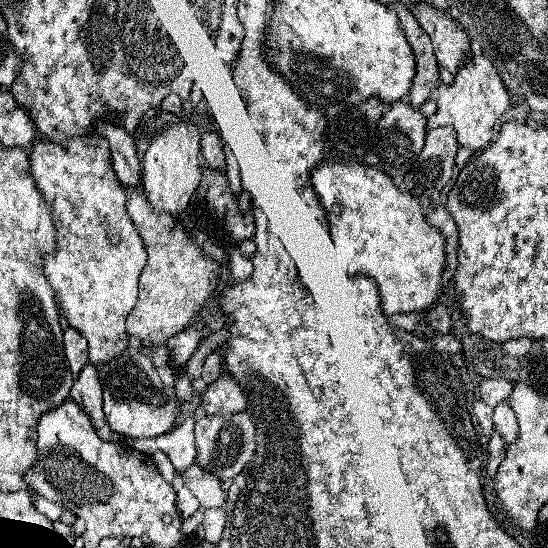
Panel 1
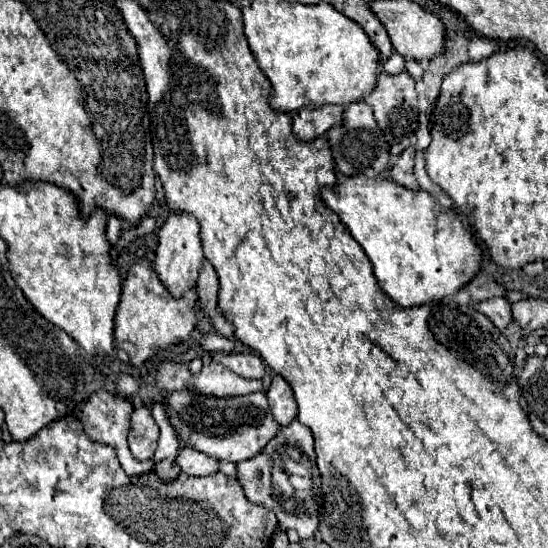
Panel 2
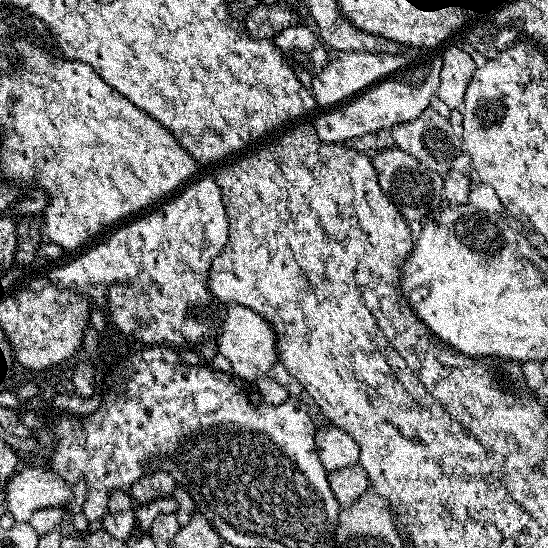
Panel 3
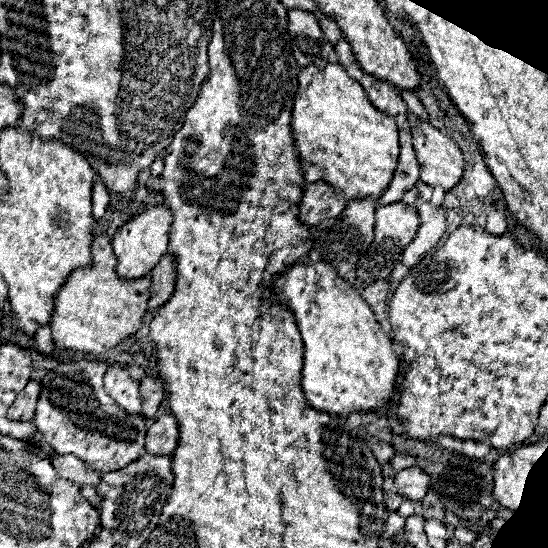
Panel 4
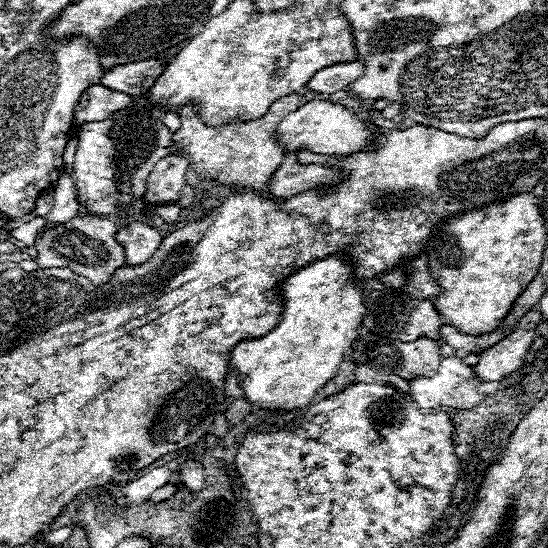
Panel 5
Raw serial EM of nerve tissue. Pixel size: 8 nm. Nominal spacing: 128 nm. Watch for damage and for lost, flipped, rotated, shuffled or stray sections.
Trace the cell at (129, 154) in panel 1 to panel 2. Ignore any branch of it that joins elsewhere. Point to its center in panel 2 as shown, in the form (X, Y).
(113, 231)

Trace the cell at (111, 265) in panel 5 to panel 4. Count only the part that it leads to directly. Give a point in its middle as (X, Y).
(155, 472)

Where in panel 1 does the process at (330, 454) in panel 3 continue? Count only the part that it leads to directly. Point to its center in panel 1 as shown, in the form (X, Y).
(223, 399)

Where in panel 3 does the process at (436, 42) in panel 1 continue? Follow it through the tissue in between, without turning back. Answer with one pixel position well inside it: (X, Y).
(459, 69)

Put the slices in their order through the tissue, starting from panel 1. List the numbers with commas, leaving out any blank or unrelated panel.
1, 5, 4, 2, 3

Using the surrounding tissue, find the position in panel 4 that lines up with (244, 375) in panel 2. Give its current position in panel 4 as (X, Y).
(138, 399)

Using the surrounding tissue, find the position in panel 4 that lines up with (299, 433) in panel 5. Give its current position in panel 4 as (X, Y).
(409, 367)

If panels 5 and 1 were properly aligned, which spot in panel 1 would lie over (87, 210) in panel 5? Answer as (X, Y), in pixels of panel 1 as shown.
(180, 442)

